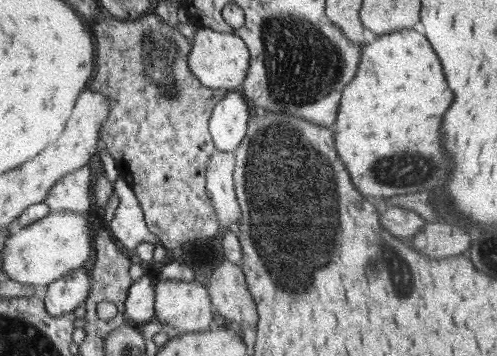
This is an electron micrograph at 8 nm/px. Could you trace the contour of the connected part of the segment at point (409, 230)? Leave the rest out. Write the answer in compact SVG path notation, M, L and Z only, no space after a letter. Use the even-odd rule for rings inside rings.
M388 205L381 213L382 226L398 238L412 238L414 234L418 233L424 227L425 220L413 210L408 210L394 205Z

